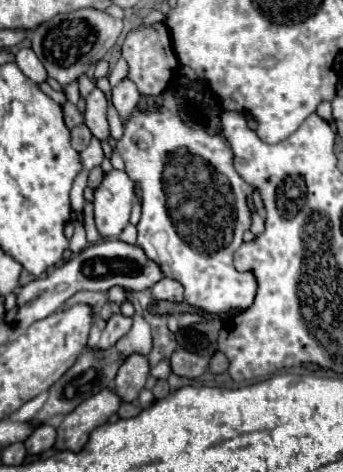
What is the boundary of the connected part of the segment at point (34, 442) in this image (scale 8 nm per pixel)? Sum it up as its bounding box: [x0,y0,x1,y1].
[25,424,55,454]

